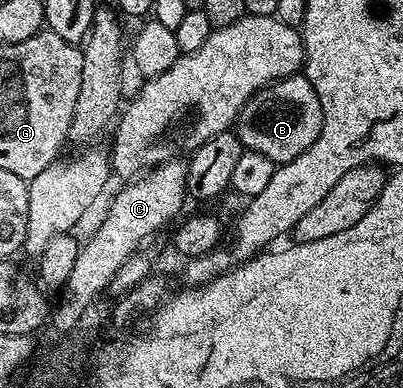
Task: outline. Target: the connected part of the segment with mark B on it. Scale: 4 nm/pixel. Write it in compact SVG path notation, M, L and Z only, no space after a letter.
M296 74L286 76L283 80L274 80L259 92L255 92L239 111L239 119L233 125L233 131L248 152L265 154L277 166L297 158L297 154L305 154L313 142L317 142L317 134L321 134L321 102L317 98L317 90L306 76Z

